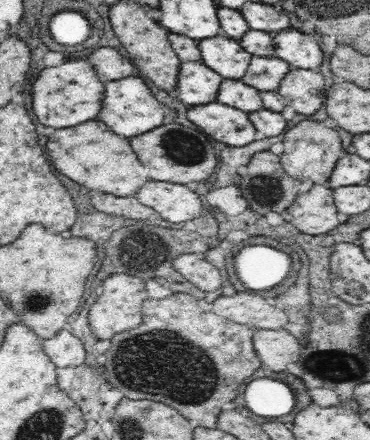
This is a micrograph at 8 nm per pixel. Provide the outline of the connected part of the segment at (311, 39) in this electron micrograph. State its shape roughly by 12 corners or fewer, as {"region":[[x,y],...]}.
{"region":[[293,27],[276,32],[275,56],[292,69],[316,70],[316,37]]}

